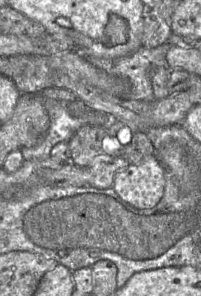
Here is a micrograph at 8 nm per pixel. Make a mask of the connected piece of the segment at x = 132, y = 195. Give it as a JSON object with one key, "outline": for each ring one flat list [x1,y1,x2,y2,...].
{"outline":[[156,155,139,164,130,164,116,173,112,188,118,196,137,209,154,207,165,188,165,169]]}

